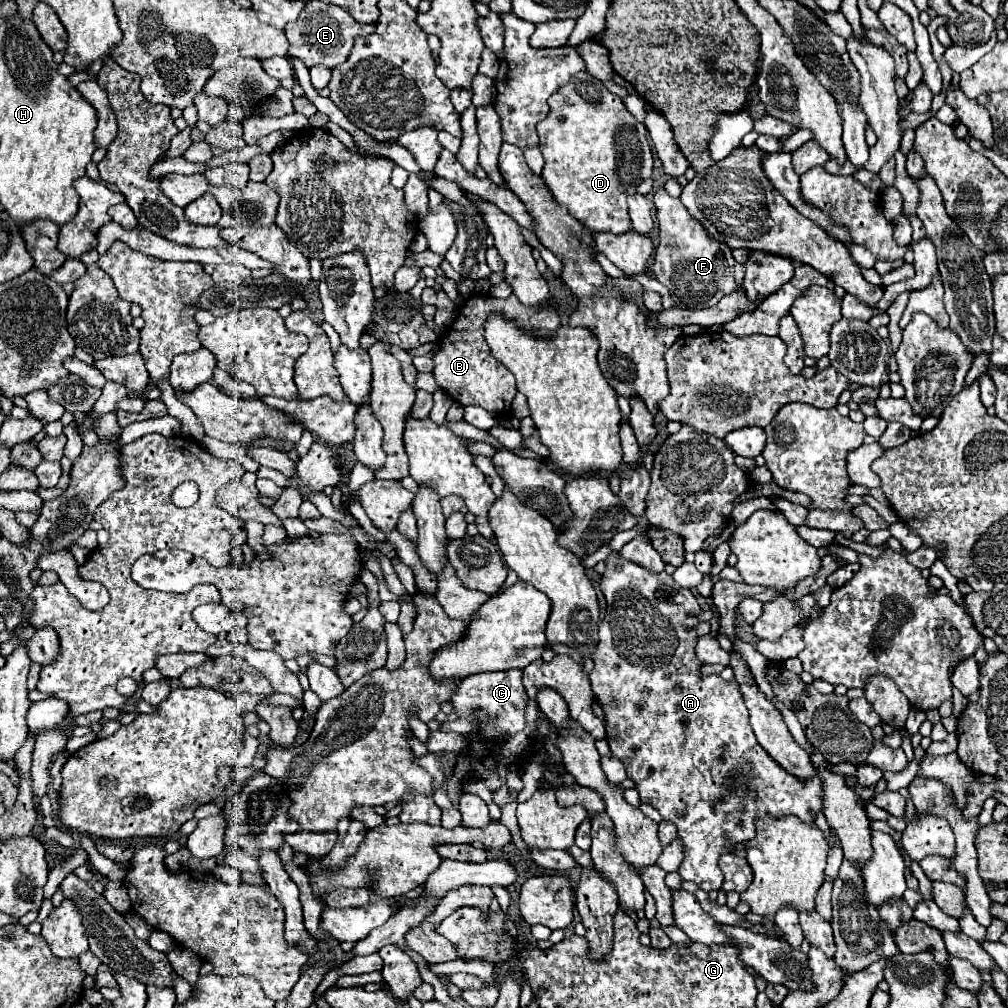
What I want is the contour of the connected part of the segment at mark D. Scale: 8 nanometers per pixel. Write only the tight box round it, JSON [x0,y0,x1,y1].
[537,71,653,235]

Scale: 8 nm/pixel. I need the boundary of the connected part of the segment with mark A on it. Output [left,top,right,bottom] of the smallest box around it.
[589,551,823,893]

